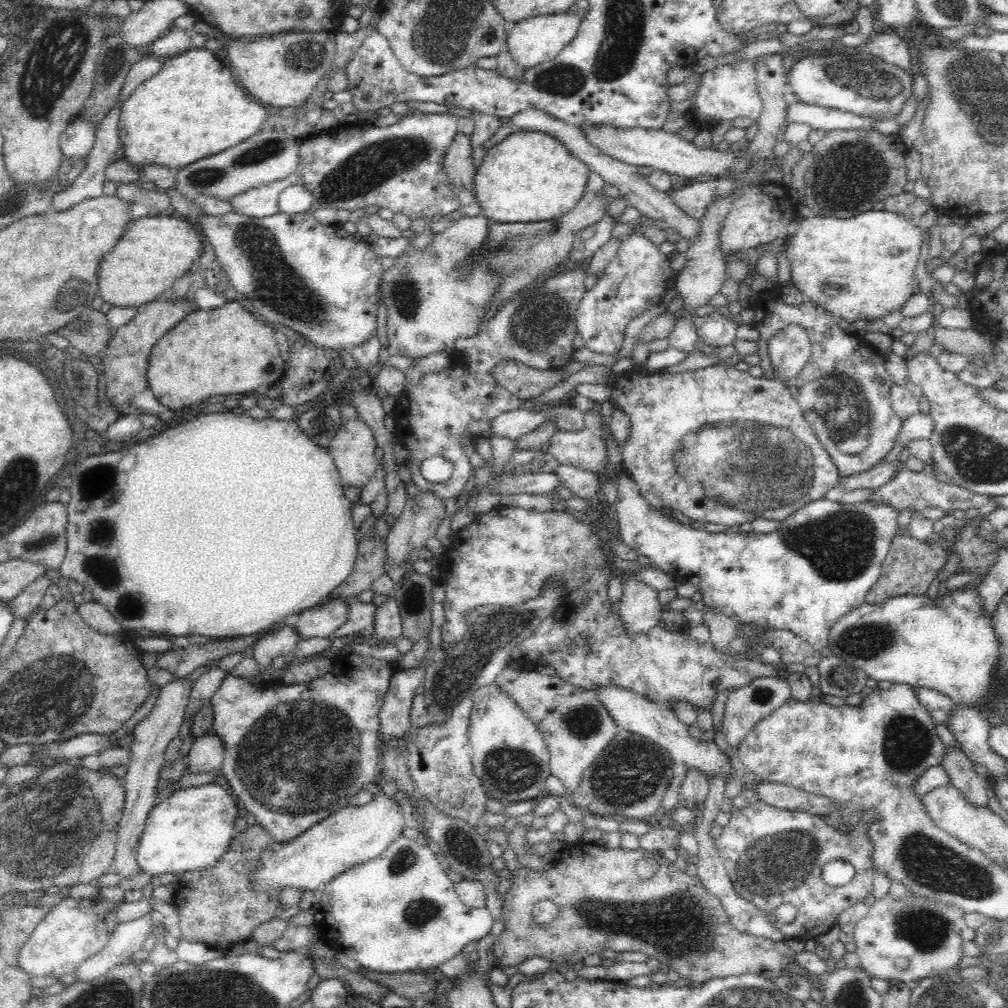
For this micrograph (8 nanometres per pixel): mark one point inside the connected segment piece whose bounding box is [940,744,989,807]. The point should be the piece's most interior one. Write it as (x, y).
(961, 770)

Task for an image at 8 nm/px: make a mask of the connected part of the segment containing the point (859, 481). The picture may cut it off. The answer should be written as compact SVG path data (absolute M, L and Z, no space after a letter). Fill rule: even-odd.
M898 459L892 463L879 463L866 472L858 472L858 474L850 474L850 476L844 477L840 476L838 483L834 487L848 490L880 488L884 482L888 482L888 479L892 478L894 470L900 470L902 466L902 462L898 461Z

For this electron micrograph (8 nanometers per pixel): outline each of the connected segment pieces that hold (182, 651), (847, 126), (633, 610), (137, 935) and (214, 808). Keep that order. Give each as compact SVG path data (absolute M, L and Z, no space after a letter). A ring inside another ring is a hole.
M282 621L280 624L270 626L266 630L260 630L256 634L213 639L204 644L195 643L186 647L176 647L173 645L170 650L166 650L162 654L153 654L156 666L168 670L177 678L182 678L213 660L218 660L233 652L242 652L245 648L254 646L262 635L284 625L286 623Z
M796 101L786 106L784 114L786 124L804 123L810 126L810 130L858 130L874 128L877 118L860 116L852 111L846 112L833 108L826 108L820 105L806 104Z
M623 577L623 595L618 617L628 635L647 633L658 628L664 606L656 598L656 590L642 582Z
M150 913L136 920L121 923L112 933L108 944L98 954L82 962L75 970L74 982L92 982L104 976L116 965L126 962L134 952L141 950L148 932L156 924Z
M224 783L178 789L166 799L158 800L148 816L137 843L137 850L135 851L137 856L135 858L139 872L159 876L166 874L166 872L178 874L190 870L198 871L204 866L214 866L214 862L220 861L221 856L228 850L231 839L236 833L233 827L237 814L239 814L238 802Z

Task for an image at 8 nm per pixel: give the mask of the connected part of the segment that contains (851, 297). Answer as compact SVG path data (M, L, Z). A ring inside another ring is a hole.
M868 210L863 213L856 214L856 216L848 218L836 218L827 216L816 216L812 214L807 218L803 218L799 221L799 226L795 233L789 237L788 248L786 254L791 265L791 281L796 287L804 294L805 299L814 301L820 306L826 308L830 315L834 316L834 319L844 319L851 323L859 319L872 319L882 318L893 310L899 310L903 308L903 305L908 301L910 296L914 295L914 288L918 286L914 272L916 266L918 266L918 258L922 248L922 230L918 222L912 218L909 218L907 214L900 214L896 211L882 211L882 210Z

